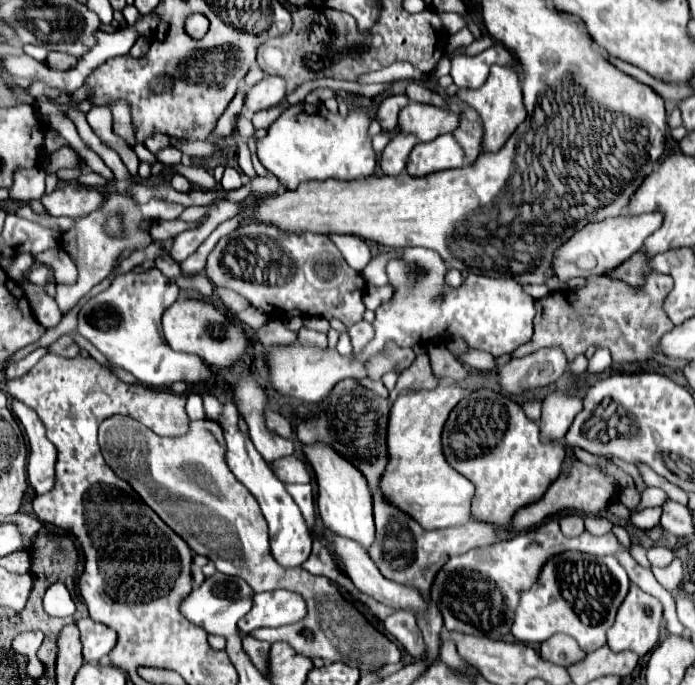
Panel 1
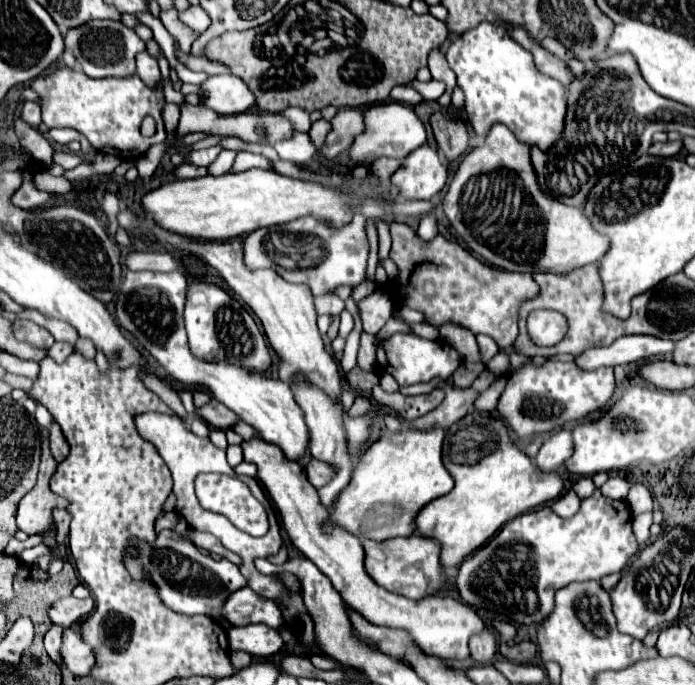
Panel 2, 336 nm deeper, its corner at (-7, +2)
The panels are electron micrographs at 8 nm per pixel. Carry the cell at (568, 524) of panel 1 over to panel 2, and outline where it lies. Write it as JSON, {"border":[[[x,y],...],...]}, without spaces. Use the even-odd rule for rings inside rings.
{"border":[[[568,490],[568,492],[564,492],[558,500],[554,500],[550,508],[552,508],[558,516],[562,516],[562,518],[570,518],[570,516],[574,516],[574,514],[578,512],[578,508],[580,508],[580,498],[576,496],[574,490]]]}

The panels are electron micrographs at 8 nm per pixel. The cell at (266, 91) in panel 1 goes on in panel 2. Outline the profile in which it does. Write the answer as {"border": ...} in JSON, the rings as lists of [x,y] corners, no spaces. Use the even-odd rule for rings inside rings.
{"border":[[[222,74],[210,76],[200,84],[200,102],[216,114],[230,116],[250,110],[256,98],[240,78],[232,74]]]}

